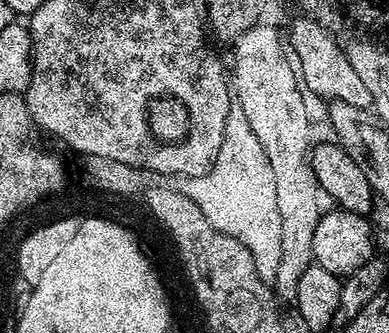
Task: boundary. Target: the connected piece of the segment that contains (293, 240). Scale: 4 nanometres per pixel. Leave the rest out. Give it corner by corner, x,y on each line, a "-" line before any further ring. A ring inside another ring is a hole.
261,23
243,33
234,42
234,49
236,49
234,97
246,115
246,123
250,123
250,131
254,131
254,135
258,137
258,143
262,143
262,151
266,151
270,171
274,171
274,195
278,195
278,219
282,219
282,259
278,259
274,293
281,302
292,303
295,302
298,291
298,279
302,279
306,267
310,267
314,263
312,260
314,227
318,227
322,216
322,208
320,209
322,194
312,170
310,140
308,141
310,122
303,107
305,94
302,92
301,84
295,79
294,65
286,52
286,45
282,37
281,41
279,35
267,23

